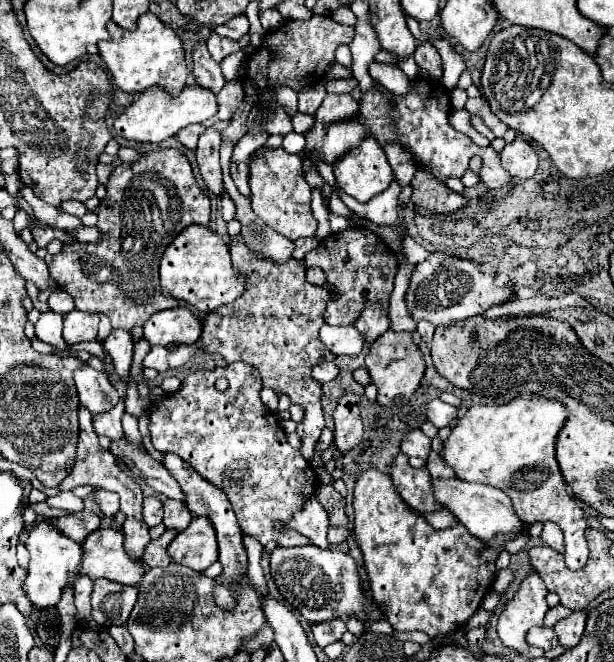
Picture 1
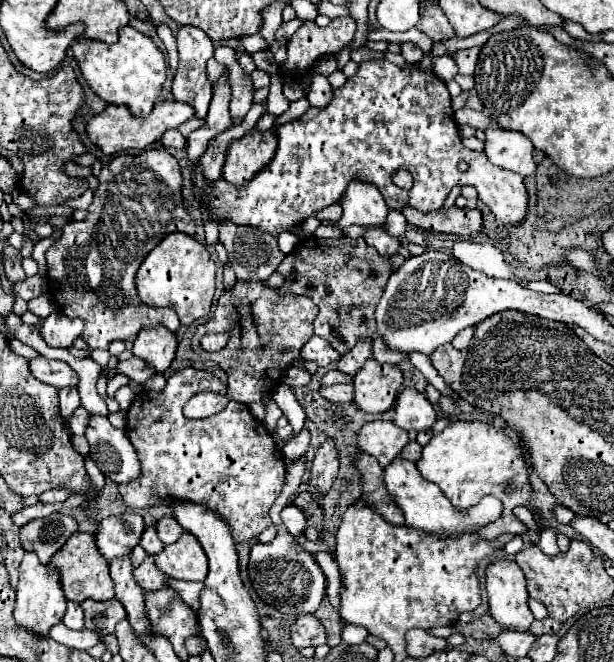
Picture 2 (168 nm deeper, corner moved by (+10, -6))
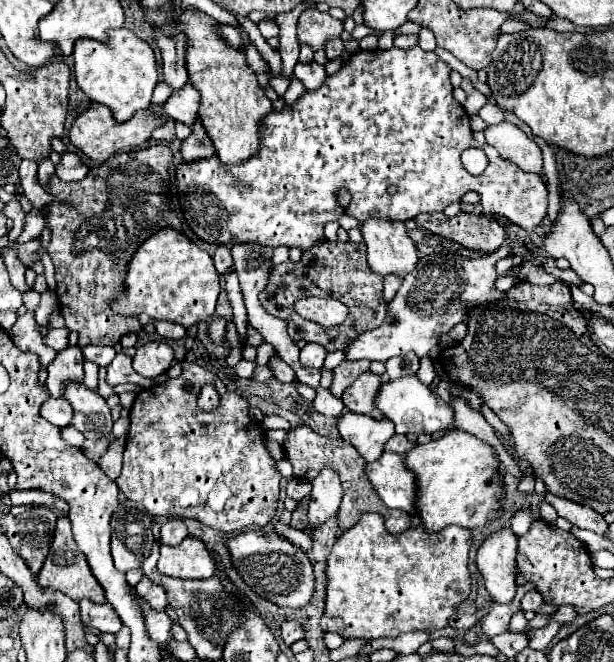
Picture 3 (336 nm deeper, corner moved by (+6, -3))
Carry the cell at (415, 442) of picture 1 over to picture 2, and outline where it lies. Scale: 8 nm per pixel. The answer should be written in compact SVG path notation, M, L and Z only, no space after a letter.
M374 420L368 422L358 434L358 446L378 458L380 466L390 466L394 458L400 456L402 448L408 444L408 432L398 428L390 420Z

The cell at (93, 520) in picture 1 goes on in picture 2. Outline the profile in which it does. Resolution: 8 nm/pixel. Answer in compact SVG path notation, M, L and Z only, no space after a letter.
M60 512L32 520L20 528L20 540L24 550L34 550L38 558L48 564L50 558L68 542L68 538L78 530L78 522L72 516Z

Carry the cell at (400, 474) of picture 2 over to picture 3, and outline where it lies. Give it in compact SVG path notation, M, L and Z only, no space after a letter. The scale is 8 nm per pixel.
M384 451L378 461L366 465L366 477L386 507L414 513L416 481L404 467L404 455Z

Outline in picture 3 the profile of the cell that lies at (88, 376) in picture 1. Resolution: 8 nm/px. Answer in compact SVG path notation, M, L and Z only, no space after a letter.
M28 311L24 313L22 317L18 317L18 321L14 323L14 327L10 329L10 337L14 341L14 345L22 351L32 351L32 353L38 353L40 355L40 361L42 361L42 371L40 371L40 379L38 383L44 385L46 383L46 367L48 363L54 359L54 351L50 351L50 347L46 347L40 331L38 331L38 325L34 321L34 313Z

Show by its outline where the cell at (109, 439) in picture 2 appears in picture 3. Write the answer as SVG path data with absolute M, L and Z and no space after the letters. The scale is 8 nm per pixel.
M66 381L62 397L74 409L70 425L76 427L86 439L100 439L110 435L110 407L100 397L98 389L88 389L84 383L76 381Z

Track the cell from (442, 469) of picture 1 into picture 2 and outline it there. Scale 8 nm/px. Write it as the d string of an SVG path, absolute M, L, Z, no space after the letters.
M408 442L406 450L402 450L402 458L412 460L412 462L418 462L420 456L422 456L422 446L418 442Z

